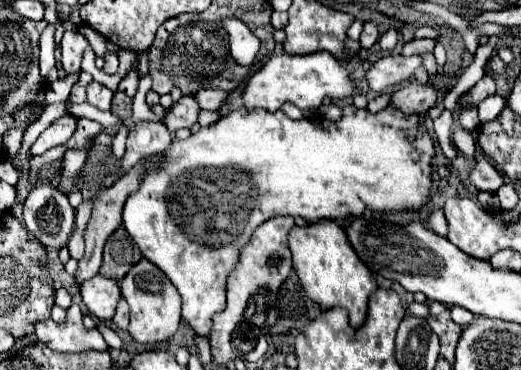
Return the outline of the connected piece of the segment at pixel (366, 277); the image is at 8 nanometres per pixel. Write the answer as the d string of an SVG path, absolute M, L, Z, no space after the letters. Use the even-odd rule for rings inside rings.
M322 219L308 227L292 229L288 245L292 251L294 269L300 277L306 295L314 303L318 303L320 309L344 307L350 315L350 325L354 329L360 329L368 315L368 299L378 289L378 283L374 281L370 269L352 251L344 229L336 221Z

